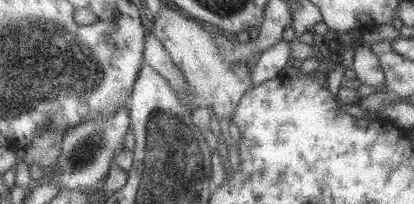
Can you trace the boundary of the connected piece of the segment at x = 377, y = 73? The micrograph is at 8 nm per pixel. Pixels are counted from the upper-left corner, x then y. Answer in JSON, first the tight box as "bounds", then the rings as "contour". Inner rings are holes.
{"bounds":[352,43,384,91],"contour":[[[359,43],[356,44],[353,51],[352,69],[357,81],[373,87],[374,91],[384,90],[384,75],[381,71],[380,61],[371,48]]]}

